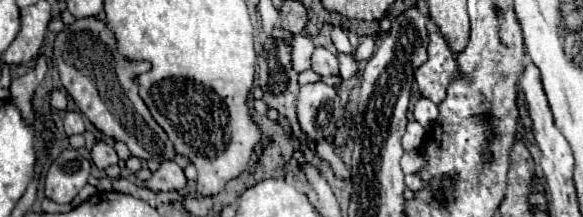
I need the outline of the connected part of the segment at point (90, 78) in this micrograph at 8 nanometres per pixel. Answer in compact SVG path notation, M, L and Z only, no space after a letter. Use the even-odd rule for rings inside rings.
M95 17L77 19L73 25L67 25L65 31L61 31L55 37L53 43L53 55L59 65L61 83L67 89L67 93L73 97L81 113L89 117L89 121L101 129L105 135L123 141L129 151L139 159L155 159L161 161L173 161L175 159L175 147L167 133L157 125L157 121L151 117L149 109L145 107L143 99L137 93L135 75L149 71L149 63L131 63L123 59L117 51L117 41L113 33L107 29L103 21L97 21Z

